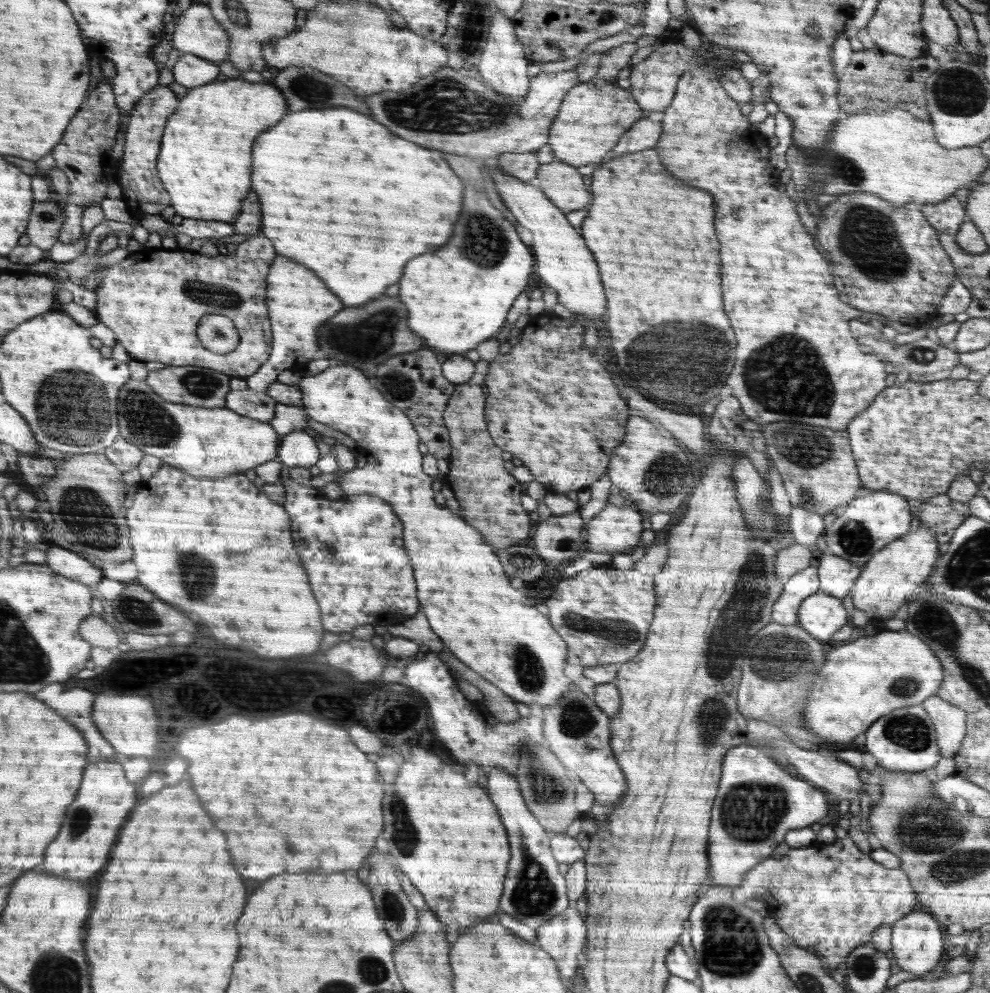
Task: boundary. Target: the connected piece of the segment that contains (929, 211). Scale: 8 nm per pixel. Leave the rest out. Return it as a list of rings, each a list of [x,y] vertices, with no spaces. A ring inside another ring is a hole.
[[[955,196],[938,204],[922,204],[921,212],[925,219],[940,234],[956,235],[959,227],[966,221],[965,208]]]

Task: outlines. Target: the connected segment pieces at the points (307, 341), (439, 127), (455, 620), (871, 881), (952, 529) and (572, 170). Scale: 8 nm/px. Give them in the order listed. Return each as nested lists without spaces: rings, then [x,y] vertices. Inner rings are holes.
[[[280,256],[273,264],[274,268],[270,270],[269,319],[274,320],[274,356],[270,356],[270,364],[261,366],[262,372],[256,371],[246,378],[248,389],[256,392],[267,391],[277,382],[276,377],[293,363],[309,362],[317,358],[322,326],[342,310],[340,300],[308,268]]]
[[[446,65],[433,75],[418,80],[408,91],[378,92],[368,96],[366,104],[372,110],[374,120],[382,120],[386,128],[394,128],[398,136],[406,136],[406,140],[414,140],[414,144],[479,161],[491,160],[504,152],[534,153],[549,143],[550,124],[562,98],[566,98],[566,94],[580,82],[578,72],[574,70],[540,72],[532,79],[524,102],[512,104],[506,96],[474,78],[469,70],[457,70]],[[466,118],[468,124],[462,124]]]
[[[333,364],[324,371],[315,374],[315,376],[304,376],[298,384],[300,391],[302,391],[302,406],[304,413],[310,418],[316,420],[316,422],[322,422],[322,424],[327,424],[330,428],[340,430],[353,438],[357,442],[357,446],[360,450],[364,452],[366,457],[366,465],[363,468],[356,467],[350,472],[345,474],[339,473],[340,478],[336,478],[333,482],[336,482],[344,495],[358,495],[358,494],[370,494],[370,496],[380,496],[382,500],[387,500],[394,510],[394,514],[402,520],[404,524],[404,548],[408,552],[408,558],[412,562],[412,568],[414,568],[414,576],[416,576],[416,586],[418,586],[418,600],[420,600],[419,606],[422,606],[424,610],[424,616],[428,618],[430,622],[430,628],[442,639],[444,646],[452,652],[460,660],[469,666],[474,672],[477,672],[479,676],[482,676],[485,680],[488,680],[491,684],[497,686],[502,693],[505,693],[510,699],[518,702],[524,703],[525,705],[537,704],[542,708],[549,708],[550,706],[555,706],[558,700],[561,700],[562,696],[568,695],[570,692],[570,684],[572,680],[567,678],[564,674],[564,666],[566,663],[566,657],[568,657],[568,646],[566,642],[558,636],[557,630],[553,626],[553,622],[548,620],[548,616],[540,614],[534,604],[530,604],[526,600],[526,596],[522,596],[516,588],[510,586],[510,580],[508,576],[504,574],[500,562],[498,562],[498,557],[494,552],[492,552],[492,546],[490,543],[486,544],[484,542],[484,536],[480,534],[477,528],[474,528],[469,522],[466,521],[466,516],[461,516],[460,514],[454,514],[444,506],[438,506],[434,502],[434,490],[432,490],[432,478],[425,472],[422,472],[422,454],[418,450],[418,432],[415,428],[413,421],[410,420],[409,416],[402,412],[401,409],[394,407],[387,399],[368,382],[368,378],[352,368],[352,366],[338,366],[338,364]]]
[[[848,836],[824,846],[824,852],[794,848],[780,860],[770,858],[753,870],[738,886],[738,895],[742,899],[761,898],[766,902],[794,942],[802,948],[814,948],[826,960],[826,968],[832,971],[843,966],[856,948],[868,943],[878,926],[892,926],[915,910],[918,903],[907,873],[900,867],[890,868],[874,862]]]
[[[924,501],[913,510],[921,524],[937,532],[938,544],[950,544],[950,539],[956,534],[956,530],[966,520],[966,514],[960,510],[954,510],[948,506],[930,506],[929,502]]]
[[[557,159],[538,167],[535,182],[561,212],[582,210],[590,202],[590,194],[582,184],[582,176],[576,172],[576,166]]]

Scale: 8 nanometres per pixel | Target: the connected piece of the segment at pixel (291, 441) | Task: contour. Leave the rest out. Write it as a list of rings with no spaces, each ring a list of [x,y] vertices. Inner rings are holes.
[[[292,431],[282,439],[281,450],[278,451],[278,461],[292,467],[306,467],[309,469],[318,462],[318,450],[314,440],[304,431]]]

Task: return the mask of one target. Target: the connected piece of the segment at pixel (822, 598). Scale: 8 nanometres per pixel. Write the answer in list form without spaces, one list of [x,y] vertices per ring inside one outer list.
[[[824,590],[805,598],[798,609],[797,624],[824,644],[828,644],[828,638],[832,638],[846,622],[846,608],[840,598],[830,596]]]

